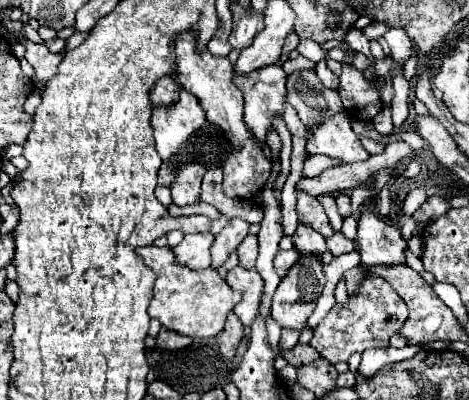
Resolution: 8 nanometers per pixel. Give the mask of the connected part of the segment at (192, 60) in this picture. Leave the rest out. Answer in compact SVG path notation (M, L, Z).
M190 32L180 36L176 44L176 54L178 54L178 60L176 60L178 82L182 84L182 88L186 88L188 92L200 98L206 110L208 122L220 128L226 140L232 144L232 152L226 154L226 160L222 166L224 168L224 194L228 198L238 198L238 200L254 198L262 190L266 176L270 174L270 160L264 156L258 140L252 136L252 132L244 124L244 102L242 102L240 88L232 80L232 72L234 72L232 64L228 62L228 58L210 56L210 52L204 52L202 56L198 56L194 52L194 34Z

